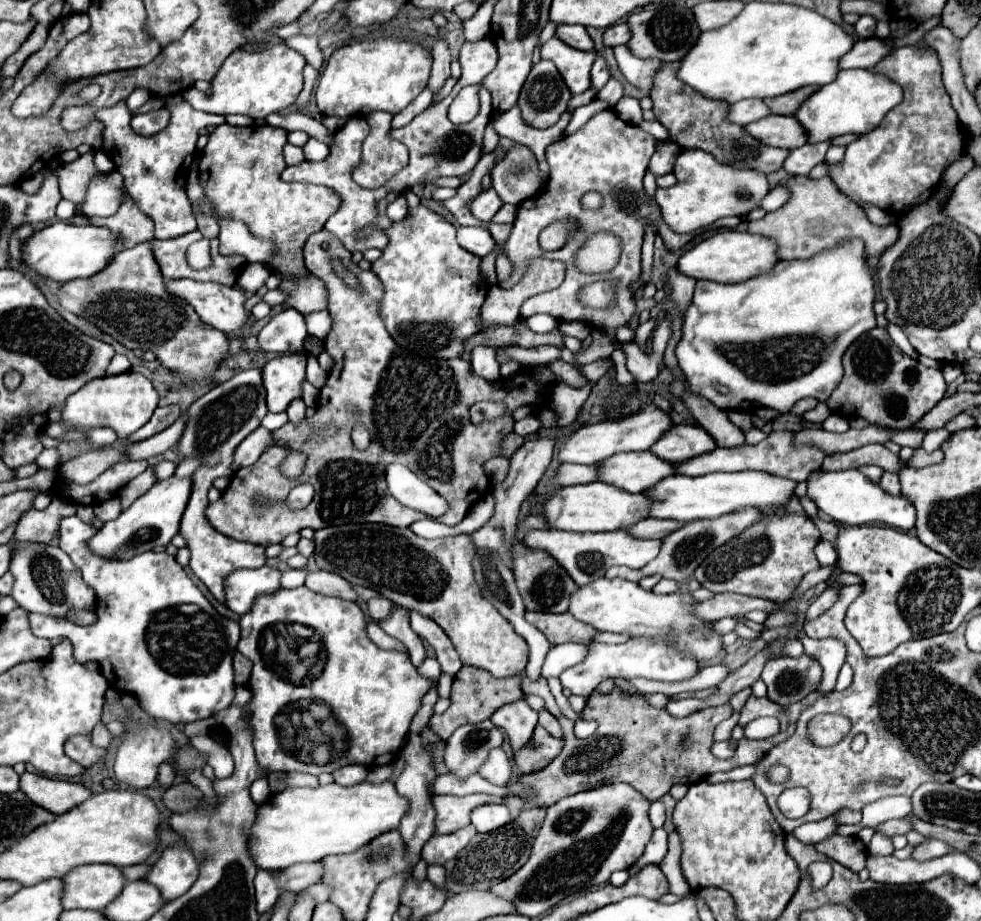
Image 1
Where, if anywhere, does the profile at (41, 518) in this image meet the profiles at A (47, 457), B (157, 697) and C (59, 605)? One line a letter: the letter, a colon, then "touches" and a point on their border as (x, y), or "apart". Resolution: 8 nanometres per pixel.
A: apart
B: touches (63, 517)
C: touches (32, 542)

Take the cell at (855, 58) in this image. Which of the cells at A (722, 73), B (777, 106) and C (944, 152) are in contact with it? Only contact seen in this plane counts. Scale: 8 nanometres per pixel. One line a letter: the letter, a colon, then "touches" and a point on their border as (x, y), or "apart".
A: touches (842, 54)
B: apart
C: touches (882, 58)

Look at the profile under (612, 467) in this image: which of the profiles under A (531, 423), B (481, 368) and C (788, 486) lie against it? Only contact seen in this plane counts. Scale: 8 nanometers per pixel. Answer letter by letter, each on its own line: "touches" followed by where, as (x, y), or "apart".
A: apart
B: apart
C: touches (659, 481)

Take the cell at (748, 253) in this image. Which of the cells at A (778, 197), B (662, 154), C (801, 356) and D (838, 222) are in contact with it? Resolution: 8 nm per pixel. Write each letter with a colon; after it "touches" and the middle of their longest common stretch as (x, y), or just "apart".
A: apart
B: apart
C: touches (737, 281)
D: touches (764, 237)

